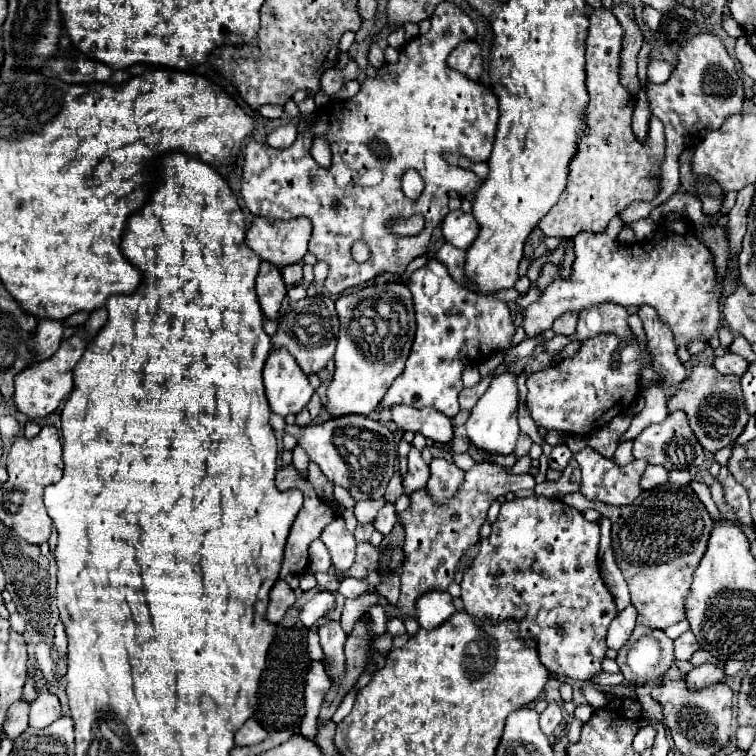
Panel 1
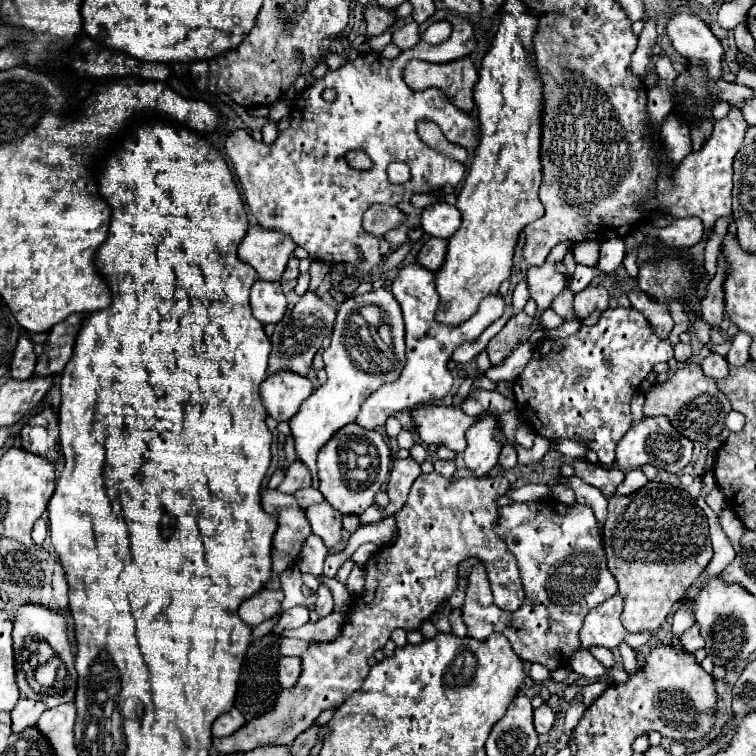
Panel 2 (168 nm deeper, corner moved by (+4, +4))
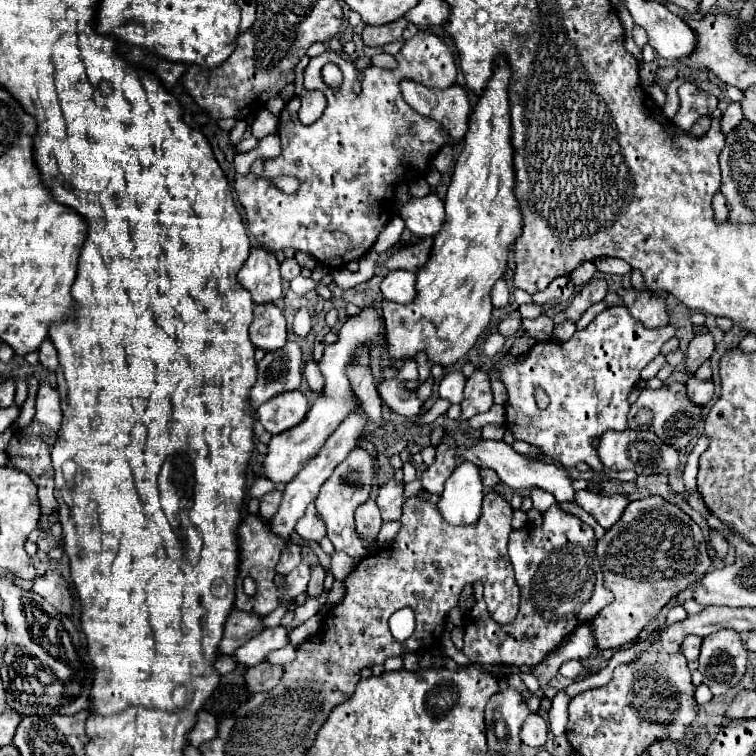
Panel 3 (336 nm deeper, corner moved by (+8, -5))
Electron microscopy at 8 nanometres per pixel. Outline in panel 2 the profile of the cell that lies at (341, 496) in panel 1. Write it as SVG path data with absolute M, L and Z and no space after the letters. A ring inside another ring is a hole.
M378 288L366 294L360 294L348 302L344 302L338 310L332 344L328 350L324 350L324 370L328 374L326 384L322 384L300 408L300 412L290 420L290 432L296 442L296 454L298 460L302 460L310 472L312 472L312 486L319 488L317 477L318 450L328 442L328 438L340 430L342 426L356 420L356 414L360 412L362 402L376 392L382 384L398 380L402 368L404 368L404 320L400 304L396 302L394 294L386 288ZM364 304L378 304L384 314L386 322L392 324L392 346L386 346L382 340L376 340L368 326L356 326L352 316L358 312Z

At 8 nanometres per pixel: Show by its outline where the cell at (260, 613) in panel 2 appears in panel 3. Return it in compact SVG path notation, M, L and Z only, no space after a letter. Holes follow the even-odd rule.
M232 609L224 623L224 635L218 647L220 649L218 655L232 655L242 643L256 637L260 631L262 631L262 619L258 615Z

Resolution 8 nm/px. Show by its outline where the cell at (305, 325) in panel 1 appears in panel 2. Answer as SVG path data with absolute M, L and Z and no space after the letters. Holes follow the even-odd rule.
M314 292L302 294L298 298L296 306L274 328L274 334L270 338L272 352L270 352L270 360L268 360L268 372L272 374L272 372L284 368L284 370L292 370L300 376L306 376L312 366L314 354L322 346L322 340L332 334L334 318L336 318L334 308L330 304L326 304L318 294L314 294Z

